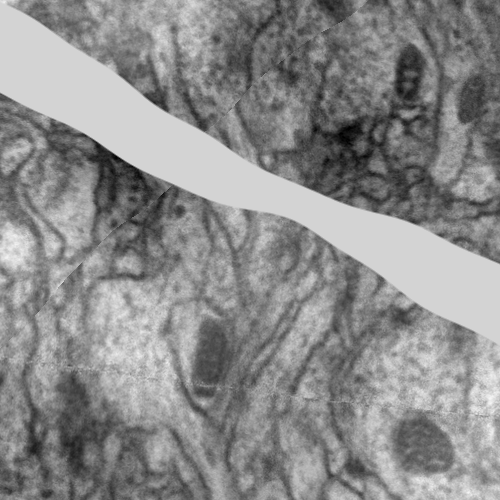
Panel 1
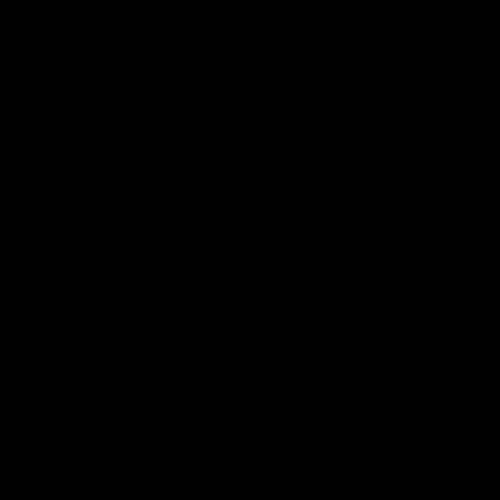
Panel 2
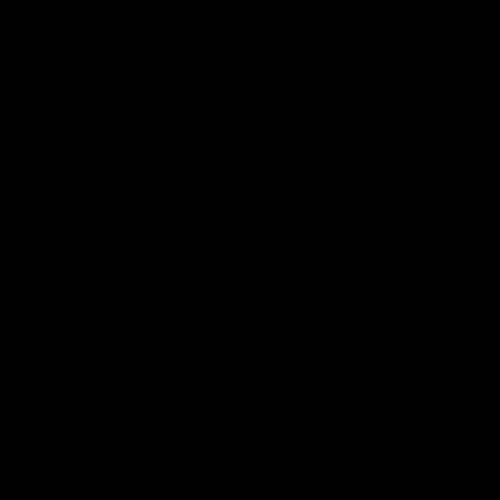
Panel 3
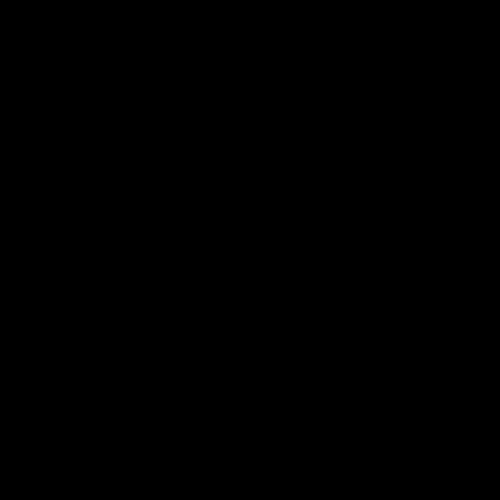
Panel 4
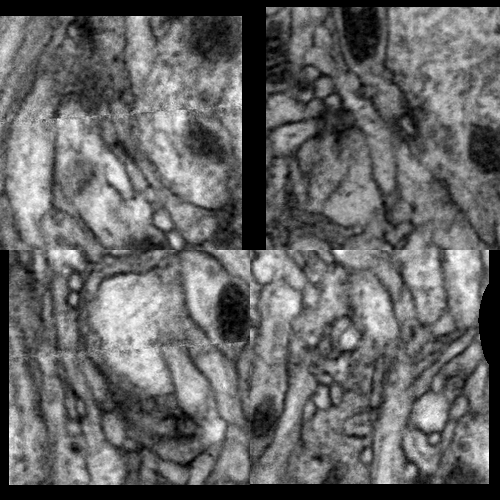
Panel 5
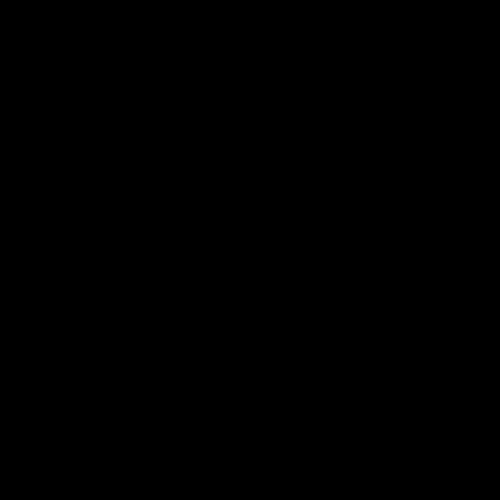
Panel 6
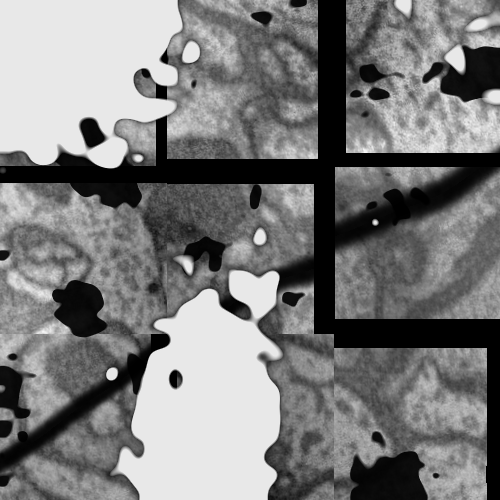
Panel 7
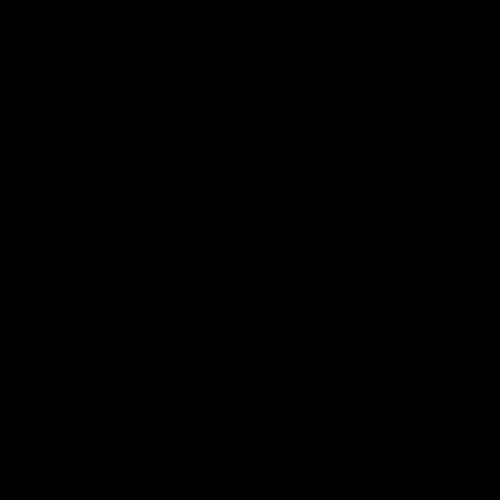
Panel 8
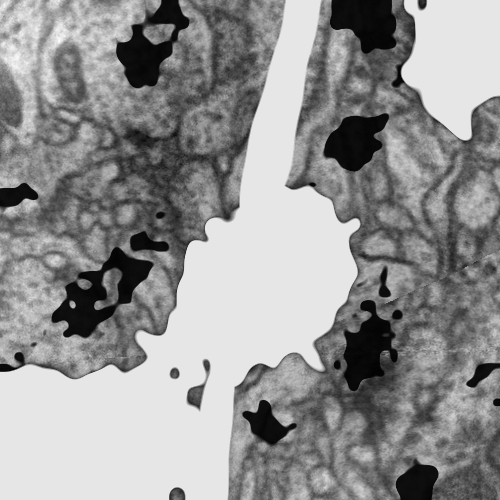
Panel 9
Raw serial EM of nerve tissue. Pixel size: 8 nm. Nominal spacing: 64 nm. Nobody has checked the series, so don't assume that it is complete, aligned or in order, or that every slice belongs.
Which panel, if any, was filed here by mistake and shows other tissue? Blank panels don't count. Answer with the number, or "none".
7

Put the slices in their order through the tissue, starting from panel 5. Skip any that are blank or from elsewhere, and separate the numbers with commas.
5, 1, 9

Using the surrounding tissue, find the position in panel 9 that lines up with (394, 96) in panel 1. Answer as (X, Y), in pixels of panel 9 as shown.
(87, 98)

